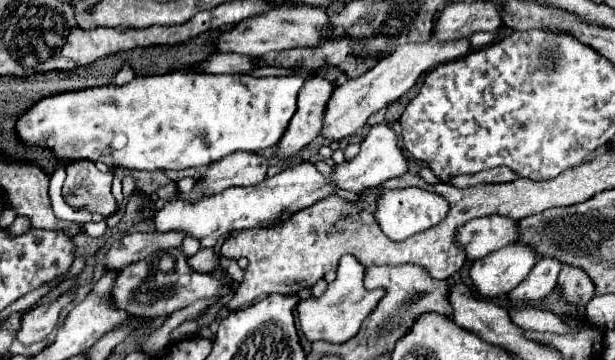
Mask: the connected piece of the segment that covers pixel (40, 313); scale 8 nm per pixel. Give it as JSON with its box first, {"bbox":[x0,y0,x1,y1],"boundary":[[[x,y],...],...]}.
{"bbox":[16,292,72,344],"boundary":[[[72,292],[62,294],[52,304],[42,304],[42,306],[36,306],[36,308],[24,312],[24,316],[20,320],[20,330],[16,332],[16,338],[22,344],[34,344],[34,342],[40,342],[40,340],[48,340],[52,330],[58,324],[60,310],[68,302],[72,302]]]}

